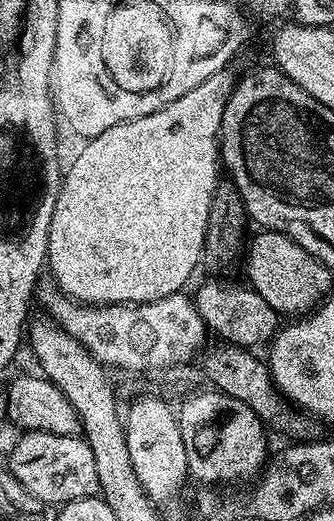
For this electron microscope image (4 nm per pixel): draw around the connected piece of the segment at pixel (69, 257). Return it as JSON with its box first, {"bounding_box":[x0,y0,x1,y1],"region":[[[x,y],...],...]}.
{"bounding_box":[46,71,236,305],"region":[[[222,71],[217,75],[209,75],[205,83],[193,87],[193,91],[185,91],[173,103],[153,111],[149,115],[141,115],[141,119],[129,119],[117,123],[117,127],[109,127],[109,131],[101,131],[101,135],[90,138],[87,145],[71,161],[67,174],[63,177],[59,189],[55,193],[53,219],[49,227],[49,243],[47,244],[46,268],[51,269],[55,276],[54,284],[60,293],[66,293],[75,301],[82,301],[84,305],[140,305],[149,303],[153,299],[165,299],[165,295],[173,295],[184,288],[183,284],[195,273],[199,265],[199,256],[205,253],[207,241],[207,223],[211,214],[211,199],[215,194],[215,186],[221,175],[221,149],[217,144],[223,128],[223,112],[227,106],[227,99],[235,89],[236,74]]]}

